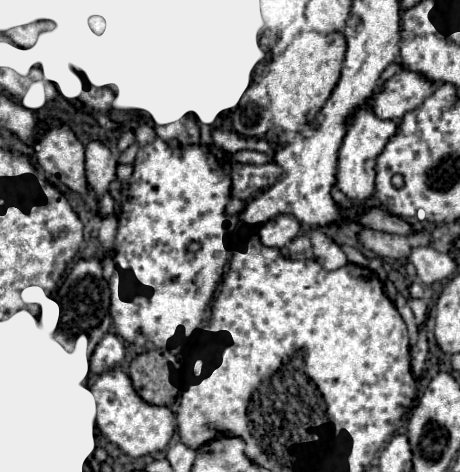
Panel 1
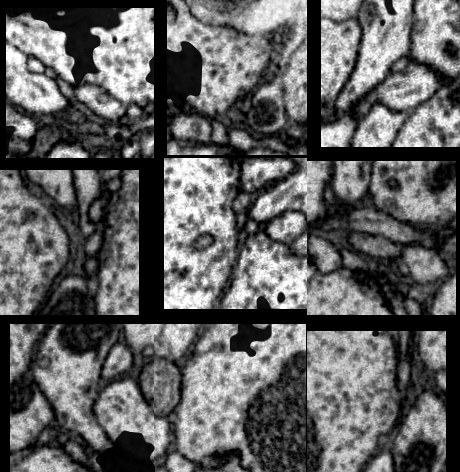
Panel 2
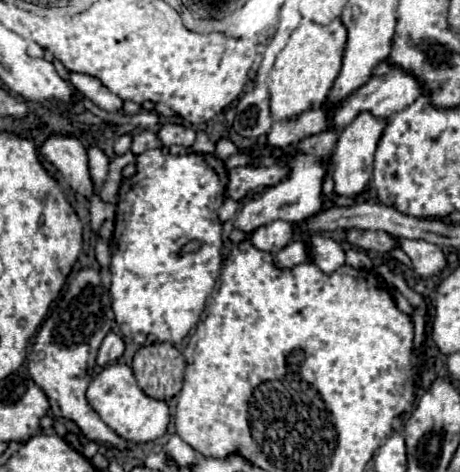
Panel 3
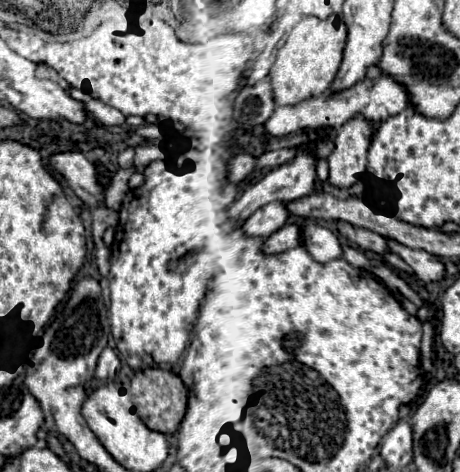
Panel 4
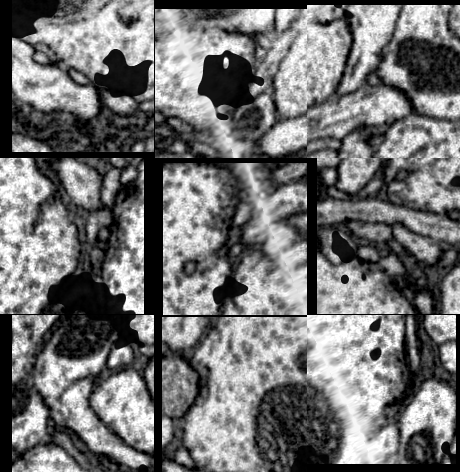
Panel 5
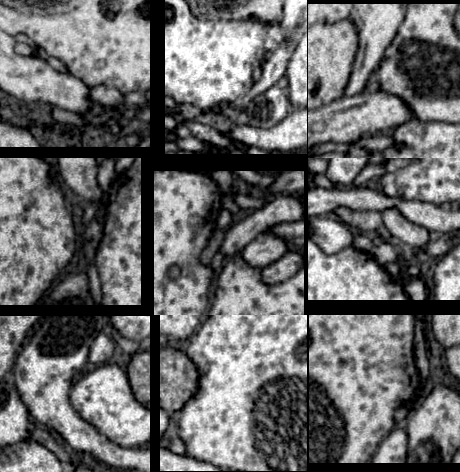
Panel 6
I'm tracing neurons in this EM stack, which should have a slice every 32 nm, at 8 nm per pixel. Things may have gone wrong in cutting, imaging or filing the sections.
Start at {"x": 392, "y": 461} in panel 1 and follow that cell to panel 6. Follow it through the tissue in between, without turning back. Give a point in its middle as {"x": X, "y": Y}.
{"x": 391, "y": 458}

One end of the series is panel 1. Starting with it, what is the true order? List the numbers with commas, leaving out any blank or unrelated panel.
1, 2, 3, 4, 5, 6

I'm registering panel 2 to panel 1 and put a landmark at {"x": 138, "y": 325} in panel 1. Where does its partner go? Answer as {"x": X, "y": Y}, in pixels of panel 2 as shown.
{"x": 148, "y": 334}

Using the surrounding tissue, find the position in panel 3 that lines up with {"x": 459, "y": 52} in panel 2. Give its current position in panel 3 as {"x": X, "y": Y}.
{"x": 443, "y": 52}

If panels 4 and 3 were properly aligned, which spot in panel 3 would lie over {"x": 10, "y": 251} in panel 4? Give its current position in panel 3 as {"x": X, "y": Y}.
{"x": 5, "y": 251}

